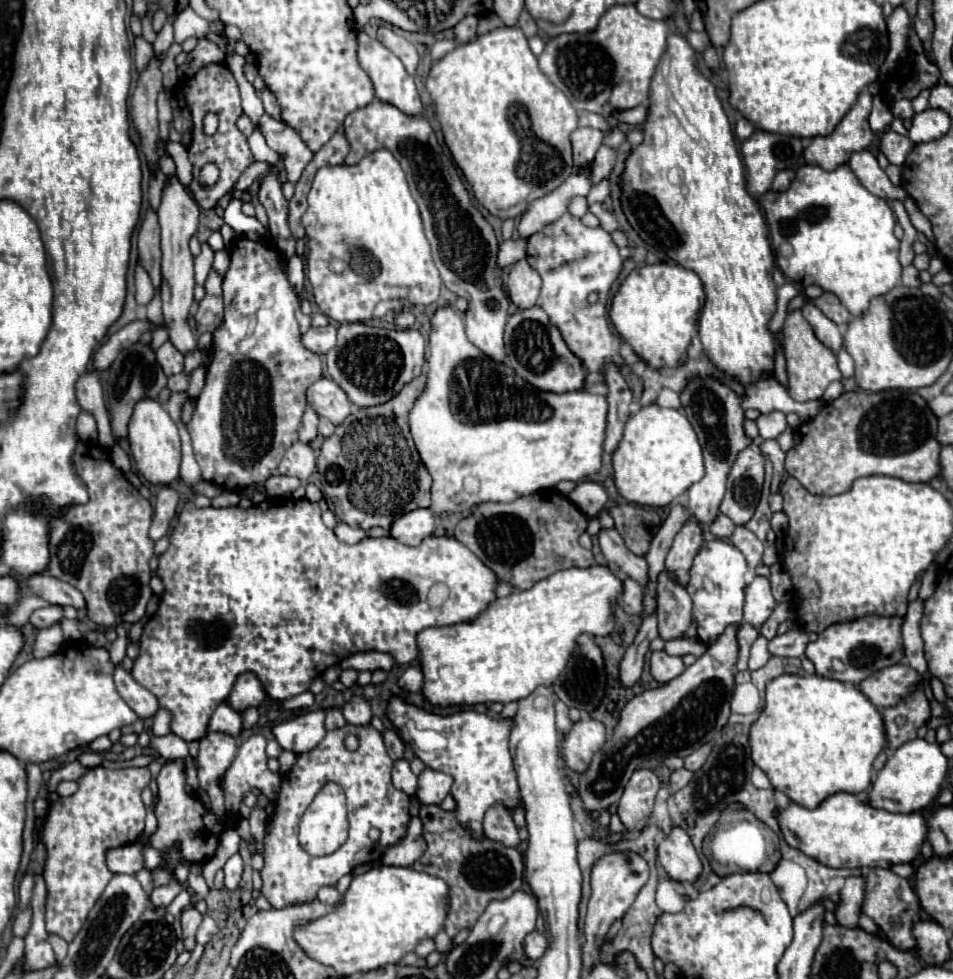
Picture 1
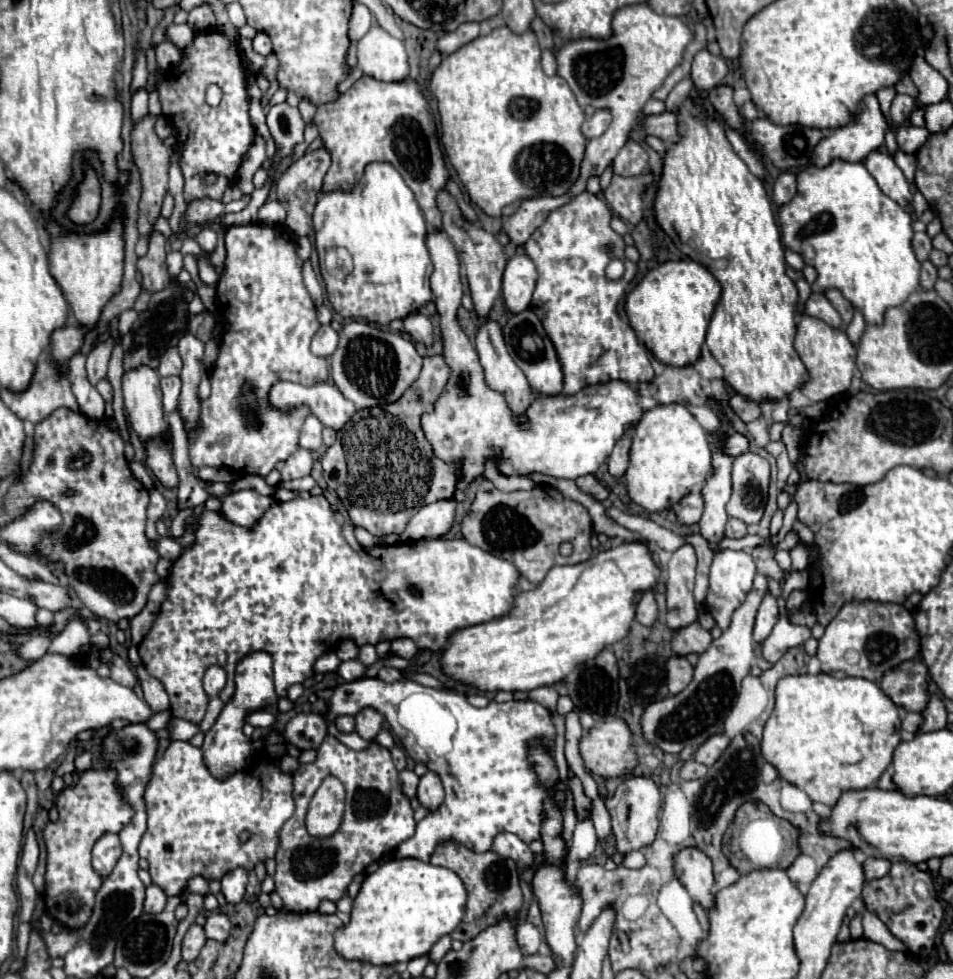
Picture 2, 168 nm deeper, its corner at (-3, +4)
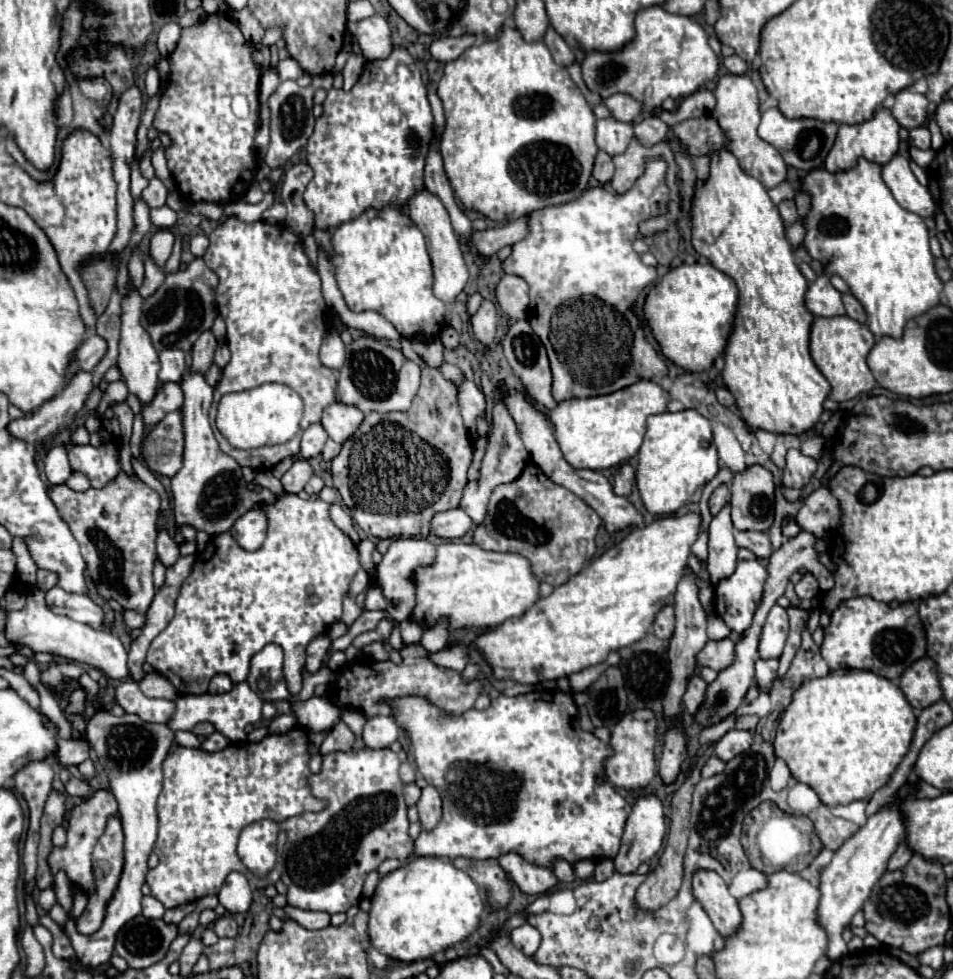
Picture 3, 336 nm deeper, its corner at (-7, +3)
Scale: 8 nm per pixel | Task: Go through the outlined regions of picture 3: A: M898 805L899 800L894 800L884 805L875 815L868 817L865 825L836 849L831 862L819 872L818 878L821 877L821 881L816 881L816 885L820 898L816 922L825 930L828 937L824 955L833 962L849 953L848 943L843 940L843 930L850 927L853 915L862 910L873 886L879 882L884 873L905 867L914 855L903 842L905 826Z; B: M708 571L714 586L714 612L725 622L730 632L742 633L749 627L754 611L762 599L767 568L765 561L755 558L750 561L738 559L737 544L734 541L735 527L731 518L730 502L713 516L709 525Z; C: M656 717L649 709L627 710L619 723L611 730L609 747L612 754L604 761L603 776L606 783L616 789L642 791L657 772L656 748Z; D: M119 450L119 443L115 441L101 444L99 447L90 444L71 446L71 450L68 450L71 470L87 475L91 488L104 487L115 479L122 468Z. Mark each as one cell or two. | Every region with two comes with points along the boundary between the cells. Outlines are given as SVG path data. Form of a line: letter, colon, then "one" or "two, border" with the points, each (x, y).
A: two, border (902, 842), (887, 860), (885, 864), (886, 871)
B: two, border (738, 559), (734, 571), (721, 578), (714, 586)
C: one
D: one

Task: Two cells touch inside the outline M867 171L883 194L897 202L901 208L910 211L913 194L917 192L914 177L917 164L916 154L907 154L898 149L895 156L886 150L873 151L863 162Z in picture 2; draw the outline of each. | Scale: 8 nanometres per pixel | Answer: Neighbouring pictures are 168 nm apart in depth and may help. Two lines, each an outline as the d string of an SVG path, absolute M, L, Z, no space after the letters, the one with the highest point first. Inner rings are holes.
M884 149L873 151L872 154L868 154L863 164L871 176L875 178L875 182L883 194L889 196L906 211L911 210L913 194L907 178L903 175L901 168L895 164L893 156L890 156Z
M898 149L895 156L893 156L895 160L895 164L901 168L901 171L903 171L903 175L905 178L907 178L907 181L909 182L911 193L914 194L917 192L917 185L915 184L914 177L916 170L916 164L917 164L917 156L916 154L907 154L903 152L902 150Z

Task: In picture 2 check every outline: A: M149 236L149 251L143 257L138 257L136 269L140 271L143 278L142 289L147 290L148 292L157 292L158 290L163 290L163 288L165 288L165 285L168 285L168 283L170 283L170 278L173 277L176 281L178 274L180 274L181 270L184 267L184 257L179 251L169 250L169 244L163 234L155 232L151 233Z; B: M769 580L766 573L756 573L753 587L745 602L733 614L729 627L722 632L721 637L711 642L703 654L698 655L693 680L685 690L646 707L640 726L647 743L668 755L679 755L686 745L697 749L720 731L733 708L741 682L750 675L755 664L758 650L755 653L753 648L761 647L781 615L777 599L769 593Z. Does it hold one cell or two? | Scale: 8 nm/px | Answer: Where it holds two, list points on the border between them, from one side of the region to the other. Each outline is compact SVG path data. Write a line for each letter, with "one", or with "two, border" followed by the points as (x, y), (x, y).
A: two, border (169, 250), (166, 253), (165, 260), (167, 273), (171, 277)
B: two, border (768, 593), (760, 601), (753, 624), (752, 637), (755, 646)

